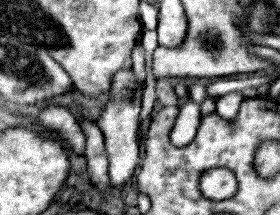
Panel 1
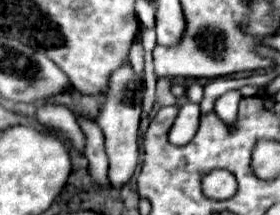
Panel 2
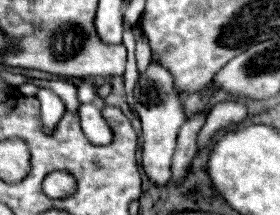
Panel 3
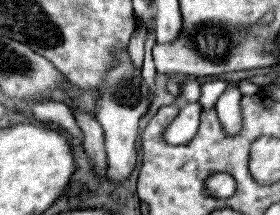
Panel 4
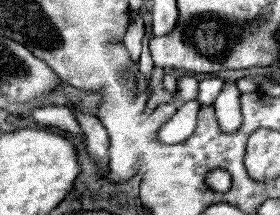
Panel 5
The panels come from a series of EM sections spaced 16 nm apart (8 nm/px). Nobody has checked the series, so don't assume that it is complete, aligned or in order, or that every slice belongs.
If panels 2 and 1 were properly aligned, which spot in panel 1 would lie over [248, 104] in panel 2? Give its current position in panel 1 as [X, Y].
[250, 104]

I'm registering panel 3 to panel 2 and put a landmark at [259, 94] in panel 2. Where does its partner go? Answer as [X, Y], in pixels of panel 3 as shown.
[18, 94]

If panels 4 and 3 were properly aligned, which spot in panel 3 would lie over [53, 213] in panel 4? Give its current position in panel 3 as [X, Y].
[227, 214]

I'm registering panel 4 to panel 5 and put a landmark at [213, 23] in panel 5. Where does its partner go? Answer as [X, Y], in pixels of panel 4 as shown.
[215, 29]

